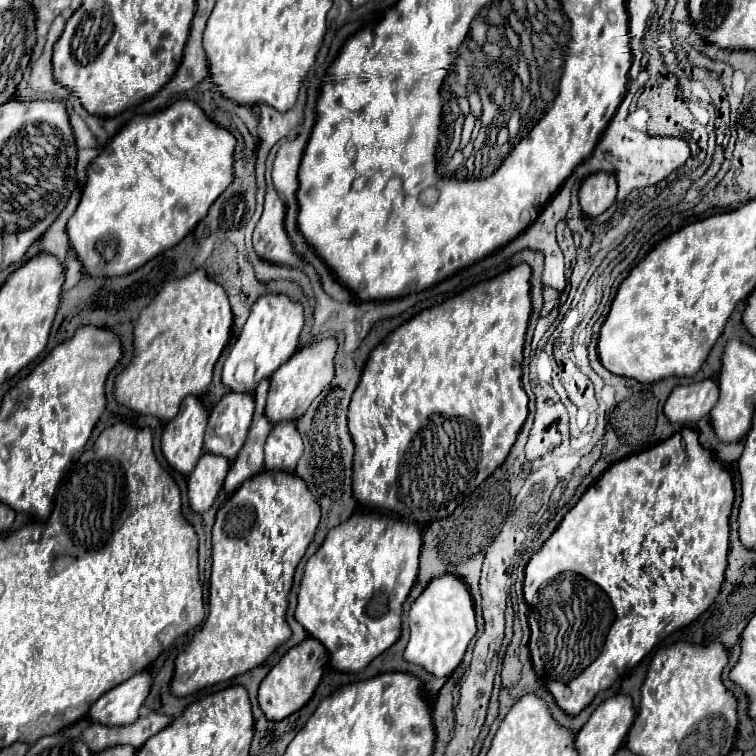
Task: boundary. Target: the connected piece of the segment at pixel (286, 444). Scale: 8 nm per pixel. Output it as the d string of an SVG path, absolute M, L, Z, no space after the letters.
M295 422L275 424L265 442L265 470L295 472L301 454L303 440L295 428Z

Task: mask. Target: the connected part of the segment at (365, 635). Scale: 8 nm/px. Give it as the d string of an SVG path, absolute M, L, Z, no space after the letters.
M361 512L333 528L321 548L309 558L299 588L295 618L313 638L317 638L327 648L331 666L335 670L361 672L373 658L395 644L401 634L403 604L419 572L421 544L421 532L413 522L401 522L379 512Z

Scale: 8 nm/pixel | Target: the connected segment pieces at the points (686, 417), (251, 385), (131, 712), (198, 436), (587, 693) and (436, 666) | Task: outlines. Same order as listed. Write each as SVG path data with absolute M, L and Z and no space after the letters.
M705 378L689 386L677 386L665 402L665 416L671 424L697 422L711 412L717 400L719 386L713 378Z
M265 294L253 306L251 314L233 344L225 366L223 384L233 392L253 392L257 382L269 378L281 364L285 364L297 350L299 334L303 330L303 306L285 294Z
M139 672L121 686L115 686L109 694L103 694L101 700L91 706L89 718L105 726L123 726L135 722L139 716L139 708L149 696L149 690L151 674Z
M185 398L177 416L165 424L165 430L161 434L161 452L169 466L181 474L191 474L203 454L205 426L207 412L199 398Z
M683 428L681 432L673 434L665 442L641 452L627 456L619 462L615 462L611 468L607 468L593 486L581 496L581 500L567 512L567 516L561 520L557 530L551 534L551 538L543 544L543 548L533 554L525 568L525 582L523 582L523 594L527 600L527 616L531 624L531 660L533 668L543 682L543 686L553 694L559 708L563 708L569 716L577 716L585 706L591 704L591 700L607 690L619 676L629 672L633 666L639 664L639 660L653 650L653 646L669 636L671 632L691 624L697 620L717 598L721 584L723 584L723 572L727 568L727 552L729 552L729 516L733 506L733 480L731 474L723 468L723 464L699 444L699 434L691 428Z
M443 574L429 582L409 610L411 638L403 652L405 660L423 666L433 676L449 676L463 660L471 638L477 634L473 598L467 584L455 574Z

